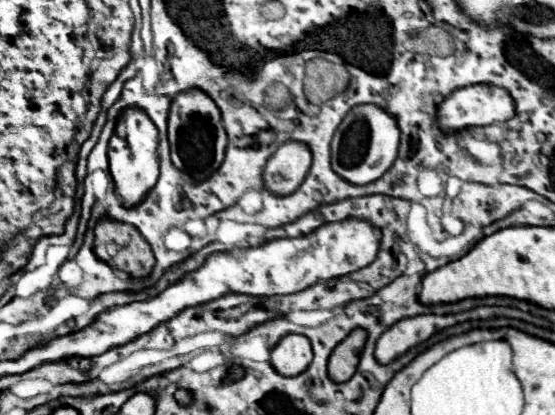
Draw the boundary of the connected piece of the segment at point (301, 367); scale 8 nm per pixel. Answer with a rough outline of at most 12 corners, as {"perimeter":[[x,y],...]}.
{"perimeter":[[285,335],[271,349],[283,377],[301,375],[313,359],[309,339]]}

